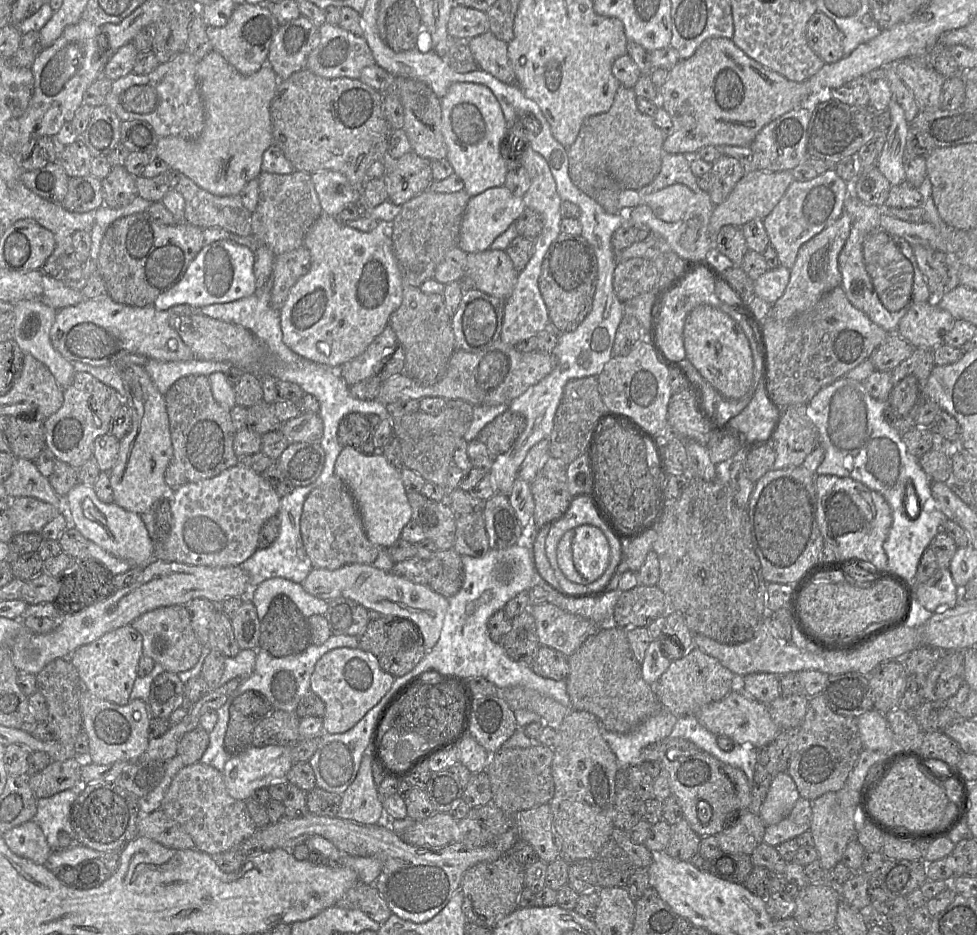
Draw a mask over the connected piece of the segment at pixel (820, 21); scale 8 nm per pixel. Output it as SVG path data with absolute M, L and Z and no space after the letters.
M816 11L807 23L807 42L826 64L836 63L844 57L844 34L821 12Z

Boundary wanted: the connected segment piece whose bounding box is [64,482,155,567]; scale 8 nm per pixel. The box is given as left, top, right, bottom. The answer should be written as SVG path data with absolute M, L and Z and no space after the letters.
M78 482L64 497L64 509L74 526L87 540L96 543L133 567L144 567L155 557L155 542L150 537L141 515L128 511L114 501L102 502L93 486Z

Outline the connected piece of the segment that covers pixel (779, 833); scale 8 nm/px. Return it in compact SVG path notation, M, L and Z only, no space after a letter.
M799 798L790 814L777 824L766 826L763 842L778 846L779 844L797 838L810 830L812 821L812 801Z

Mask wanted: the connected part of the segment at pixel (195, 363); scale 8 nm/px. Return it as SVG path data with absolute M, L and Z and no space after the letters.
M149 359L144 366L159 392L163 395L182 377L189 375L203 375L208 377L215 372L225 373L231 367L233 366L227 362L199 359L172 362Z

